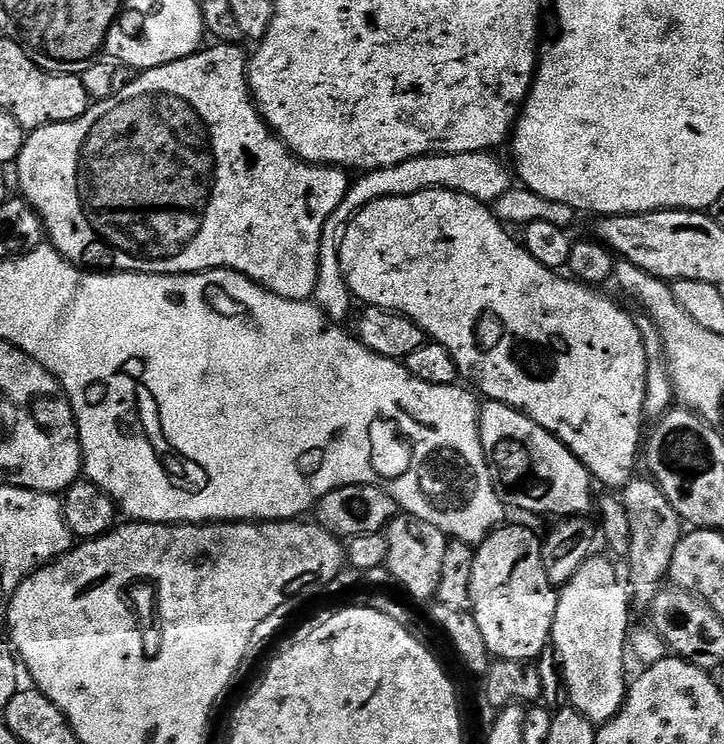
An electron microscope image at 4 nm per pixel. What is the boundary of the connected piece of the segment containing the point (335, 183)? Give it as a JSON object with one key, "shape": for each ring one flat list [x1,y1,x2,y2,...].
{"shape":[[219,42,201,47,192,56,166,66,150,68,129,79,122,90,110,98,95,101,82,114,82,118,48,124,27,133,22,154,16,159,14,171,20,183,19,195,27,200,44,224,47,243,71,264,85,270,104,272,145,272,151,276,186,276,189,272,210,272,214,268,226,268,242,274,248,280,261,284,268,292,278,294,287,300,311,301,316,294,318,266,320,265,320,239,326,222,334,214,338,202,346,198,350,183,349,173,343,168,322,164,308,164,294,155,291,148,277,138,268,123,260,116,255,100,248,90,248,66,244,48]]}

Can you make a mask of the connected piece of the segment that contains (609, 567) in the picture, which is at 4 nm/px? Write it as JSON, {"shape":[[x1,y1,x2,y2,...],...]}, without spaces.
{"shape":[[589,556,578,574,559,589,550,641,560,661,571,707,596,726,615,718,624,704,624,652,626,656,626,645,630,640,630,596,622,584,620,589,616,568,607,560,609,557,604,556]]}

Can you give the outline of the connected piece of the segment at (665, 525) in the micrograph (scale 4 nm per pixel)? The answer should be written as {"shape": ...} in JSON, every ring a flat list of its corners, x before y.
{"shape":[[633,478,624,485,622,499,626,518,630,518,630,550,626,557,628,563,628,584,630,596,643,606,657,599,674,558,674,550,682,535,682,521,679,514,666,502,662,490,651,479]]}

